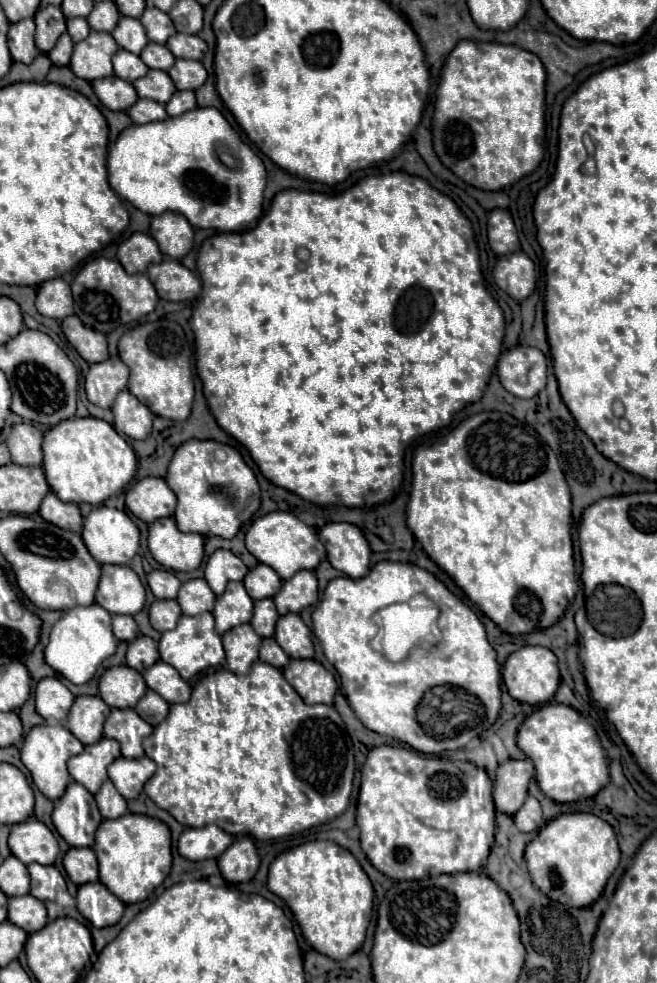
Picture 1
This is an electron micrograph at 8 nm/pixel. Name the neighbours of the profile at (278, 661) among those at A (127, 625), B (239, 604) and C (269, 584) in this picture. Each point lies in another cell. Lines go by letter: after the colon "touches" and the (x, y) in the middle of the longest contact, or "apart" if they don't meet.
A: apart
B: apart
C: apart

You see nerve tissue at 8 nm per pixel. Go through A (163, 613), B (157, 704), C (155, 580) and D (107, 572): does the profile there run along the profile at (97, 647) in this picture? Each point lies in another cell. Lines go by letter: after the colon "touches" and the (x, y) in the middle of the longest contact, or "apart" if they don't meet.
A: apart
B: apart
C: apart
D: touches (102, 607)

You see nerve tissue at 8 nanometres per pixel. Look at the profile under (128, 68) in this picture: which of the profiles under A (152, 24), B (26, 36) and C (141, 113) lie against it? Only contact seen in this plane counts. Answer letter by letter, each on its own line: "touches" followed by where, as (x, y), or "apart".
A: apart
B: apart
C: apart

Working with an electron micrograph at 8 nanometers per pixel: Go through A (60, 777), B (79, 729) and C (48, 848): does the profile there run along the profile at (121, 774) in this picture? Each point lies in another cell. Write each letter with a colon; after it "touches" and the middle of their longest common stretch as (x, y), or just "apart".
A: apart
B: apart
C: apart

